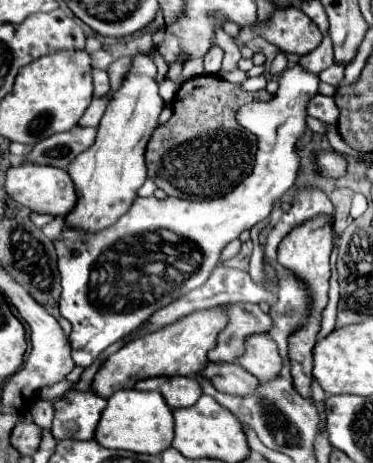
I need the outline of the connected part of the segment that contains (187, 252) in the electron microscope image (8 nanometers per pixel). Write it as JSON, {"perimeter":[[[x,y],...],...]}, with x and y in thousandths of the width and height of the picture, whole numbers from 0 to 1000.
{"perimeter":[[[788,140],[761,149],[745,179],[751,192],[724,222],[681,218],[654,227],[633,248],[638,266],[692,296],[692,330],[676,378],[660,382],[627,413],[568,434],[493,434],[466,425],[418,430],[413,421],[365,425],[349,451],[300,490],[257,503],[172,490],[161,512],[139,521],[155,546],[155,581],[166,594],[161,680],[193,698],[193,775],[209,793],[241,793],[284,749],[370,711],[418,667],[445,663],[525,620],[542,620],[574,572],[584,572],[595,538],[649,499],[676,495],[686,482],[708,477],[724,464],[735,438],[783,404],[799,374],[799,335],[788,313],[820,279],[820,218],[847,205],[858,171],[810,140]]]}

